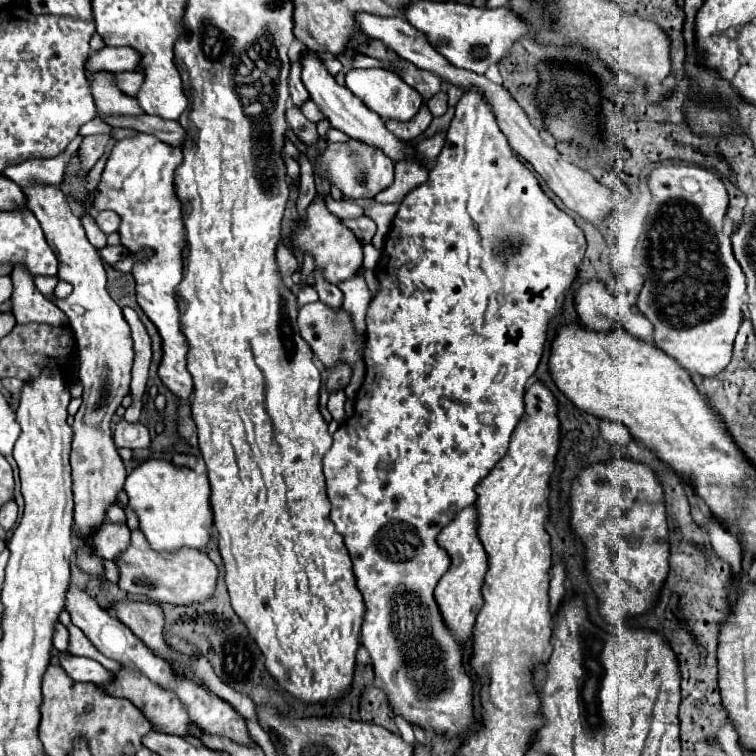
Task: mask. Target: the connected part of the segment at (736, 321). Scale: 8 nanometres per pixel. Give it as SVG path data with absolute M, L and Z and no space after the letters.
M659 166L651 172L647 182L653 202L637 246L637 262L645 276L637 306L655 326L653 336L657 348L673 356L689 374L715 376L731 360L745 300L745 274L733 256L731 242L723 236L723 218L729 202L727 190L713 172L699 166Z

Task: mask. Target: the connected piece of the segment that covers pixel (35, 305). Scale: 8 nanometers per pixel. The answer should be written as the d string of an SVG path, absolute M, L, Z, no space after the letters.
M21 266L13 268L11 280L13 280L13 294L11 294L13 314L19 324L45 322L51 326L69 326L67 324L69 318L35 288L29 272L25 272Z

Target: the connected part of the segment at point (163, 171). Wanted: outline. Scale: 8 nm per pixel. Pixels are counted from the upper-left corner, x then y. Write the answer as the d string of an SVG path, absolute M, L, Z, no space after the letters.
M139 134L133 138L123 138L117 140L111 156L107 160L107 166L103 170L101 182L99 182L99 196L95 202L97 210L115 210L121 216L121 226L119 226L119 234L121 234L121 244L125 244L129 248L129 252L137 252L141 248L153 248L155 254L153 258L149 258L147 262L141 262L139 266L133 266L133 278L137 282L137 302L141 306L141 310L147 314L147 318L157 326L161 338L163 338L163 360L159 366L159 376L163 380L163 384L175 392L181 398L181 408L179 408L179 434L187 440L187 442L195 442L189 440L197 430L195 430L195 422L189 418L189 396L193 392L193 380L189 376L187 370L187 340L181 332L181 324L179 324L179 300L177 300L177 286L183 280L183 250L187 246L185 240L185 224L183 224L183 212L181 212L181 200L175 192L175 170L181 166L183 160L183 150L169 146L153 136L147 134Z

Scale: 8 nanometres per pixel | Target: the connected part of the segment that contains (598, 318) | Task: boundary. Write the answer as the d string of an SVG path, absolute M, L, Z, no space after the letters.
M589 280L577 290L575 302L577 302L575 308L577 308L581 322L595 332L623 328L619 320L631 314L631 306L615 300L607 292L607 288L597 280Z

